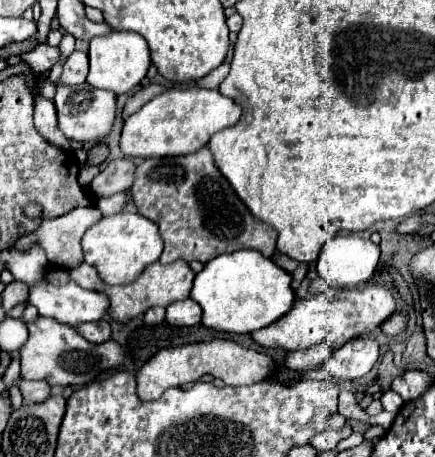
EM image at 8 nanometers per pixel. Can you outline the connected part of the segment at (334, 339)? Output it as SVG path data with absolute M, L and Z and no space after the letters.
M382 286L348 288L342 292L336 292L336 288L328 288L326 292L300 300L278 322L252 332L252 340L266 348L284 348L284 350L306 350L314 344L326 342L332 350L338 350L350 338L372 332L394 312L394 308L396 302L392 292Z

